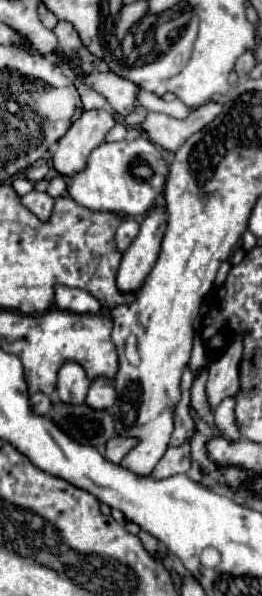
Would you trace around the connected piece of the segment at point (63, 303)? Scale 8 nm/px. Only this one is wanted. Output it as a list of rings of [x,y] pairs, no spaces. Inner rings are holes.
[[[68,286],[54,288],[54,304],[60,310],[70,310],[70,312],[78,312],[78,314],[96,314],[102,308],[102,304],[86,290],[68,288]]]

